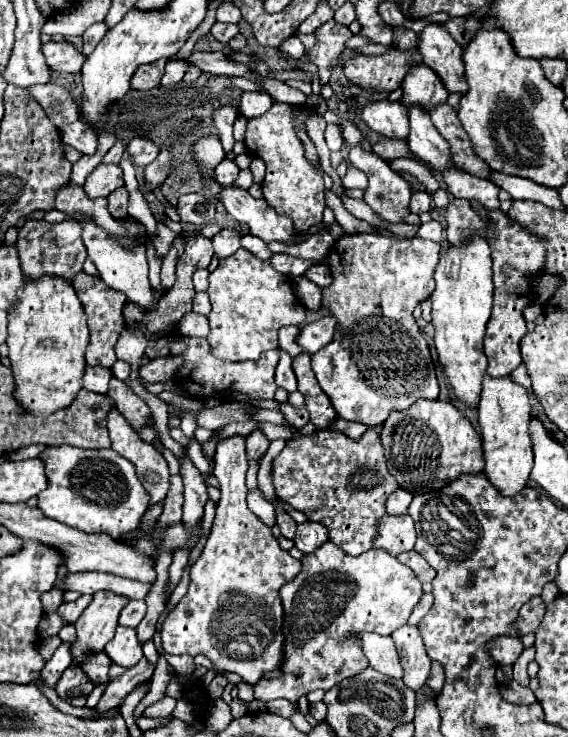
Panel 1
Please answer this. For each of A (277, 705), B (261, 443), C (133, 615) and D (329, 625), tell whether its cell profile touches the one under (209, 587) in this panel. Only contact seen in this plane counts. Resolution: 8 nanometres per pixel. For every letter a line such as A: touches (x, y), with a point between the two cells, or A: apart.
A: apart
B: touches (245, 449)
C: apart
D: touches (283, 612)

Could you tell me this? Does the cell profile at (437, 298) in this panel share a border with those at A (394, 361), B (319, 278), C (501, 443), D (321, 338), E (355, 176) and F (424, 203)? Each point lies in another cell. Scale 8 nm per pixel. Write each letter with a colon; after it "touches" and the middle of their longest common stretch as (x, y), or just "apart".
A: touches (433, 275)
B: apart
C: touches (481, 389)
D: apart
E: apart
F: apart

